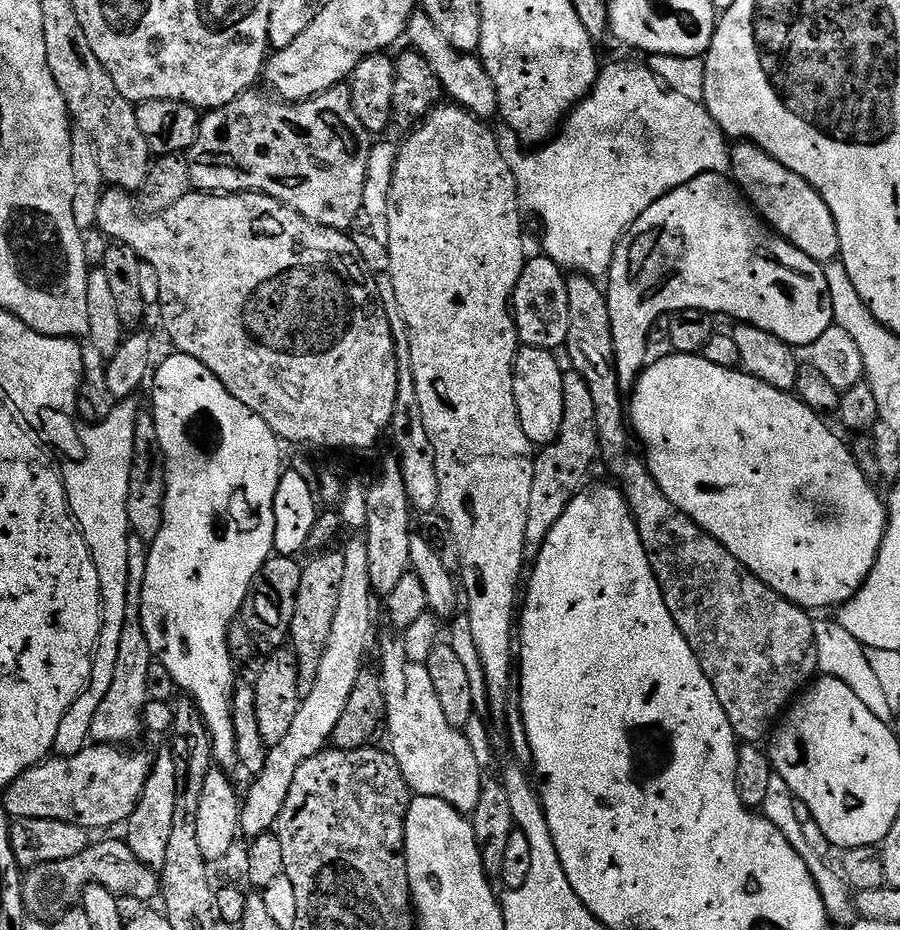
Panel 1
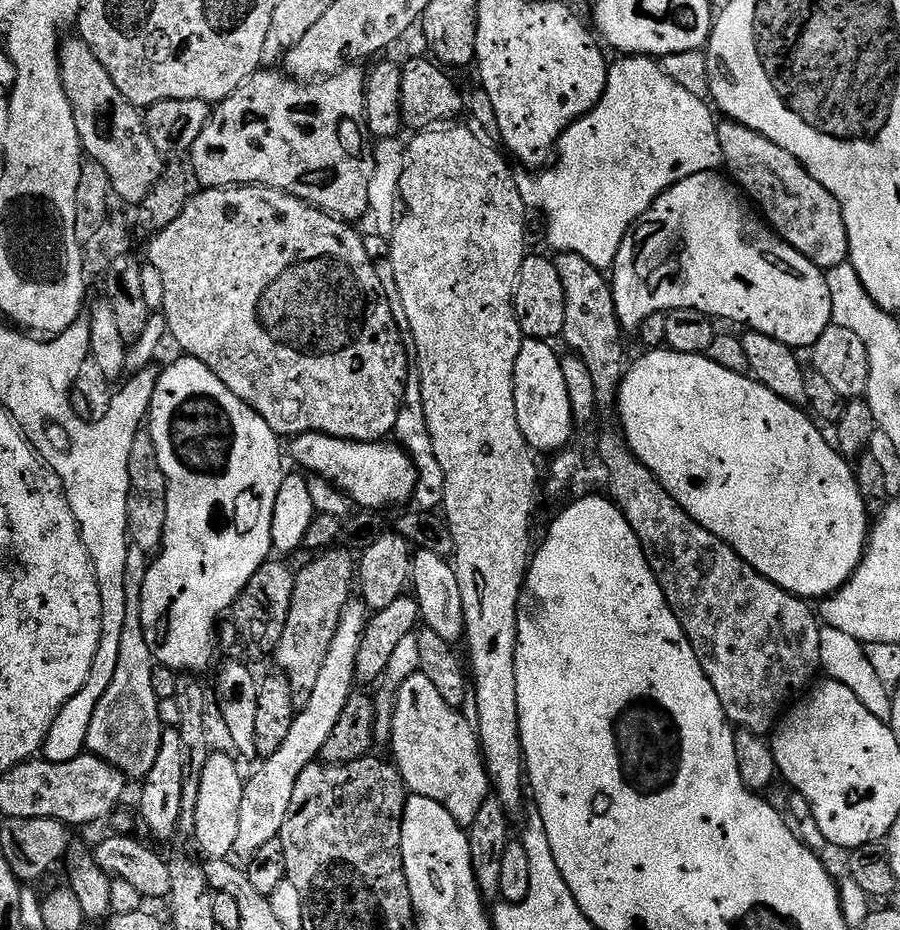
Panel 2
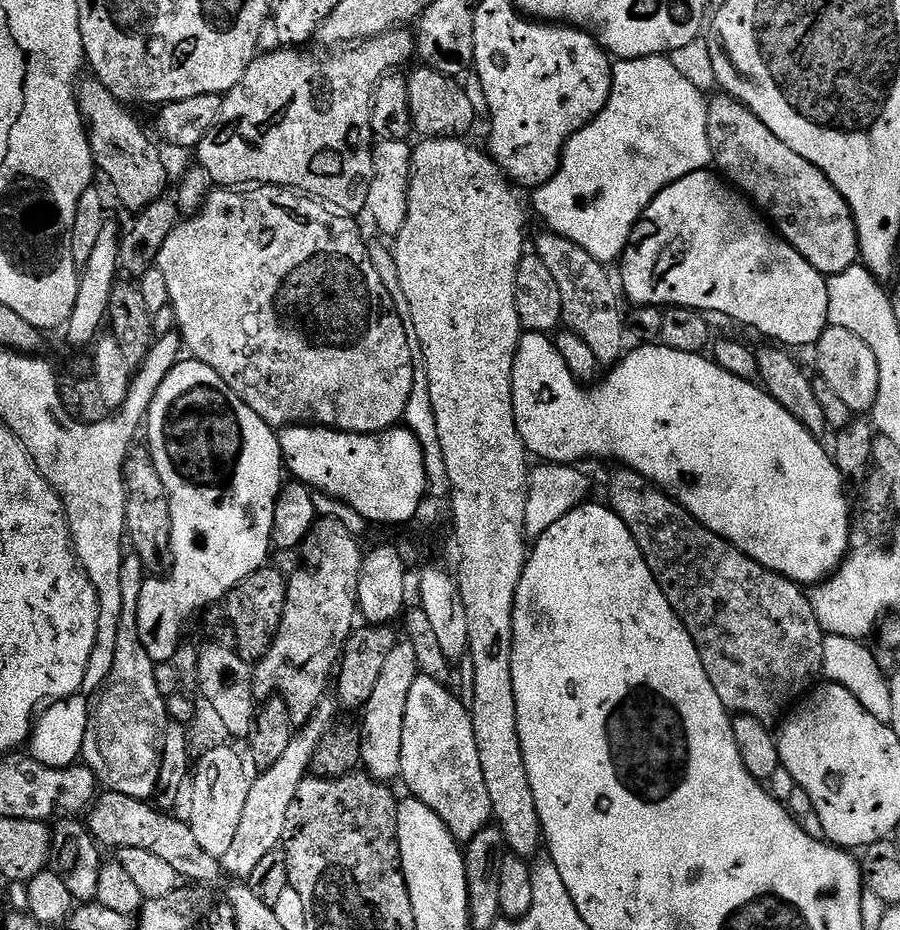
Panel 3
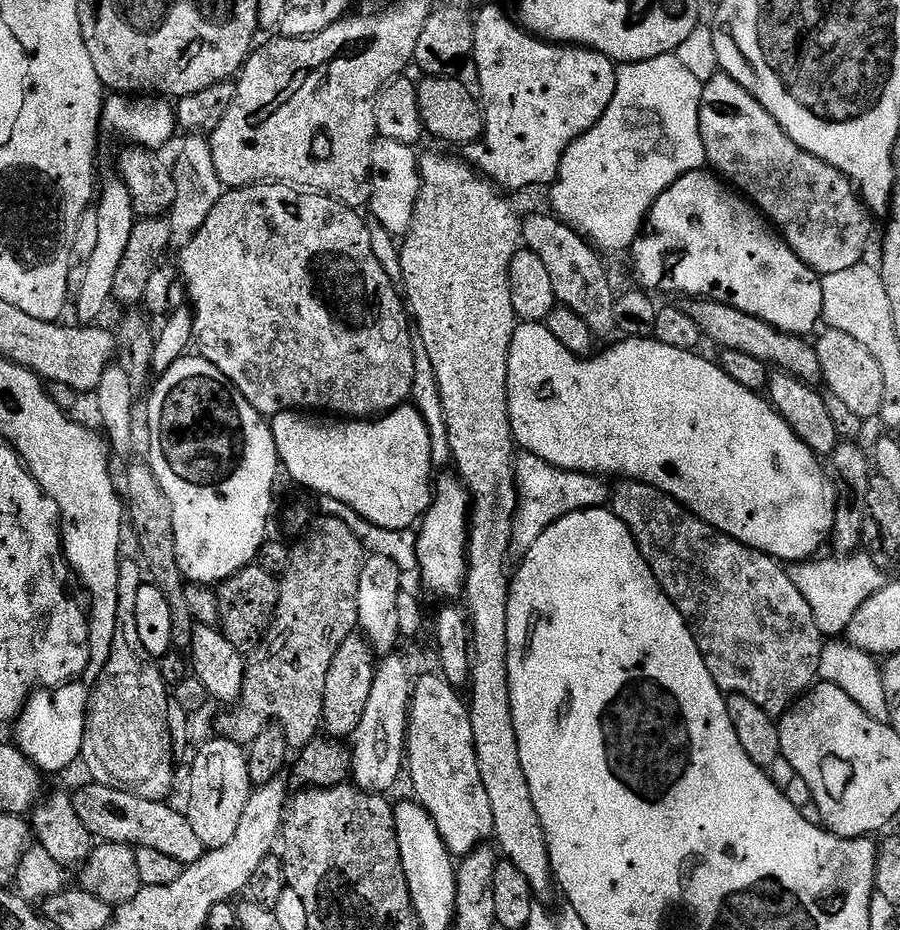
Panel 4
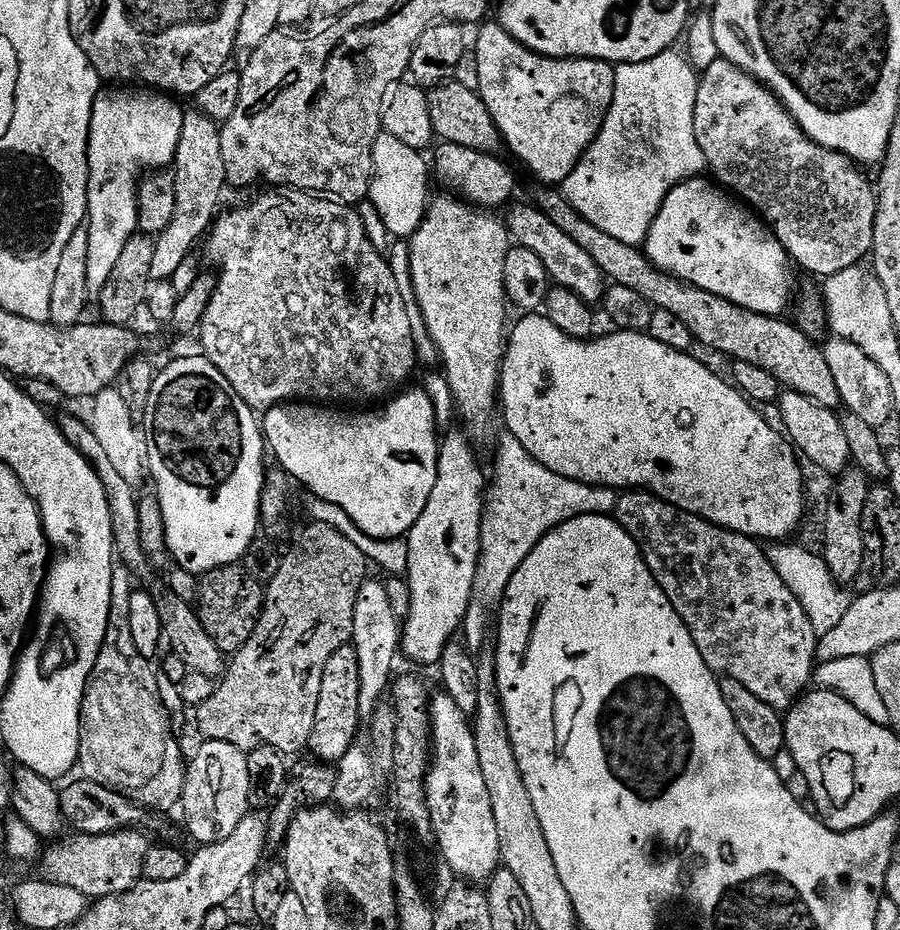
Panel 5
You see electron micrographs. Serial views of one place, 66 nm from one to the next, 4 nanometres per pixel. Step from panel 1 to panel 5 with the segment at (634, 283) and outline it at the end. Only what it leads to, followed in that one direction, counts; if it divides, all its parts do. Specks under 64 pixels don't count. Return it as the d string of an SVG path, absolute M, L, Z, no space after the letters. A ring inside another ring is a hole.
M704 179L684 180L683 183L670 192L652 223L651 231L648 232L646 254L652 259L652 264L656 268L661 268L666 274L670 274L678 280L684 280L688 284L698 286L702 290L710 290L710 294L718 294L718 298L726 298L726 302L734 302L734 306L742 306L746 310L754 310L754 314L783 317L785 315L784 311L788 308L788 303L792 300L792 268L794 269L794 264L788 252L782 246L782 242L776 240L771 228L760 219L753 209L741 203L733 193L725 190L719 183L713 182L711 179L708 179L709 181Z

